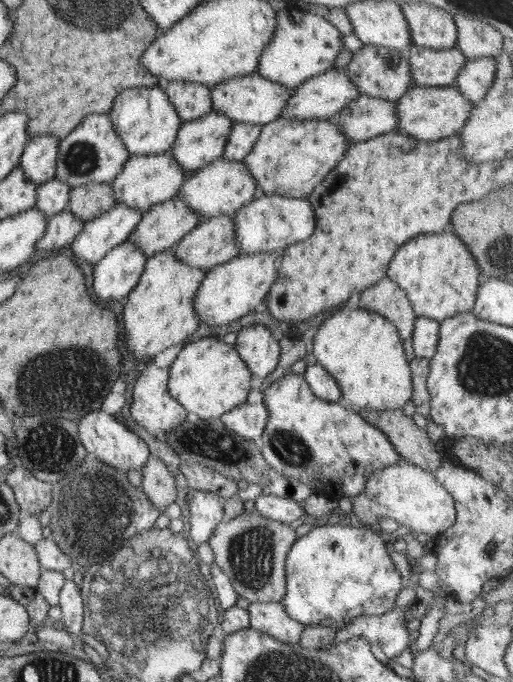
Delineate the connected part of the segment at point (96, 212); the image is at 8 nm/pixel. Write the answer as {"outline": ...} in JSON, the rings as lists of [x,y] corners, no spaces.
{"outline":[[[86,183],[70,191],[67,210],[85,223],[108,212],[116,204],[111,183]]]}

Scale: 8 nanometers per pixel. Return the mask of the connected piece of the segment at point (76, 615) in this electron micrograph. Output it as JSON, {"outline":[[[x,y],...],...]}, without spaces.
{"outline":[[[65,579],[62,591],[59,595],[59,603],[62,610],[61,624],[66,626],[66,630],[72,635],[82,636],[84,602],[81,592],[78,591],[73,580]]]}

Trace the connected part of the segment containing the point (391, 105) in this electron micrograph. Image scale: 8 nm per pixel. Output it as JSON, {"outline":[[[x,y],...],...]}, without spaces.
{"outline":[[[360,95],[337,112],[332,119],[348,142],[364,142],[376,136],[396,131],[397,101]]]}

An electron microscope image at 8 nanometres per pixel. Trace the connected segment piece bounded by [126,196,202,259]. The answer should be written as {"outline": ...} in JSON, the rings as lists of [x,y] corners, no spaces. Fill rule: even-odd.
{"outline":[[[174,196],[145,212],[126,241],[136,244],[149,259],[175,246],[201,221],[201,217],[190,210],[184,200]]]}

